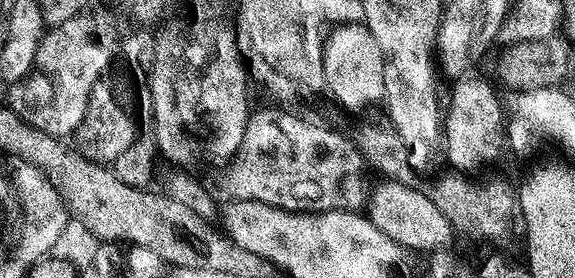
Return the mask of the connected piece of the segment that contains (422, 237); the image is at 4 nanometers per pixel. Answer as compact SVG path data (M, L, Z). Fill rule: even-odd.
M372 169L369 182L370 198L365 207L365 214L373 221L373 225L377 225L377 229L381 229L381 233L385 233L385 237L389 237L408 252L430 253L451 247L451 238L456 237L457 231L431 197L423 199L421 192L413 187L407 187L406 182L380 169Z

